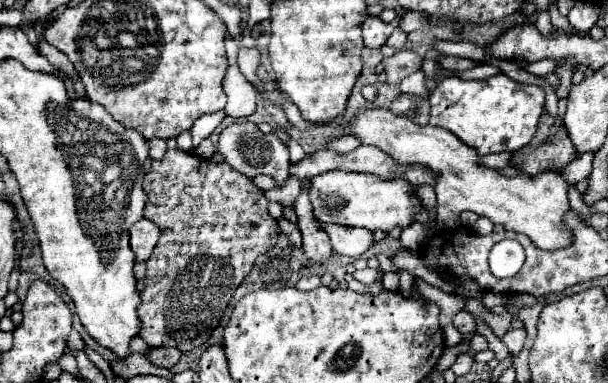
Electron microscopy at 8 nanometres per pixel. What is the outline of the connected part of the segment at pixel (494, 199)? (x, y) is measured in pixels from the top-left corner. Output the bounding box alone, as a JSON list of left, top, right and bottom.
[344,109,570,249]

